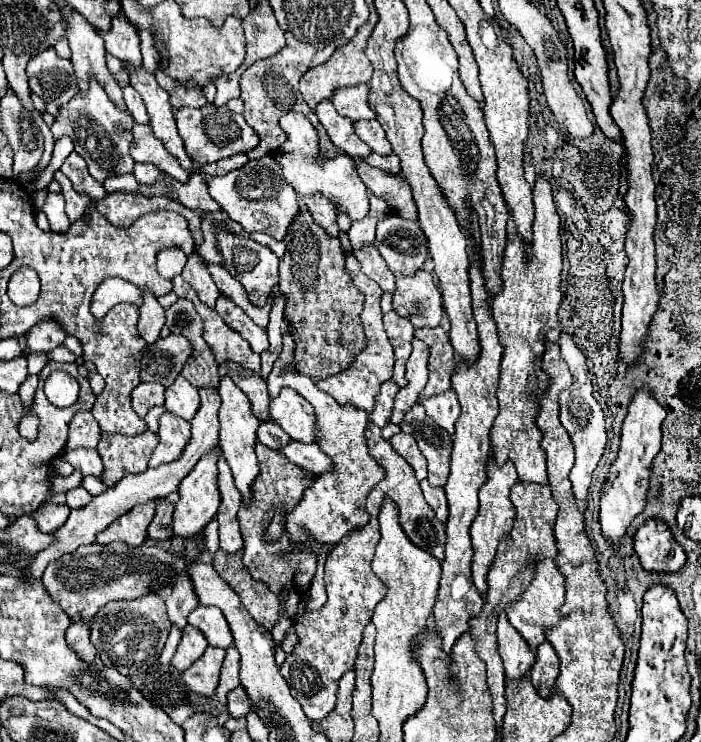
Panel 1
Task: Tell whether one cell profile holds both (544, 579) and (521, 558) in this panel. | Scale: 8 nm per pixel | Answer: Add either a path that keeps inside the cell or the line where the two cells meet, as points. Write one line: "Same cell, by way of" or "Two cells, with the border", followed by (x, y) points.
Two cells, with the border (504, 613), (529, 588), (529, 584), (531, 584), (536, 574), (537, 564), (544, 561), (544, 559), (555, 559)

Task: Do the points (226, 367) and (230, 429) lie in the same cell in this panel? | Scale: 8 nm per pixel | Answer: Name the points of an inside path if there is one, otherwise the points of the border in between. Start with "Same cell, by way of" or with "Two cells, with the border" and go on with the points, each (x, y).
Two cells, with the border (220, 378), (230, 376), (233, 382), (243, 389), (243, 392), (249, 397), (253, 414), (262, 421)

